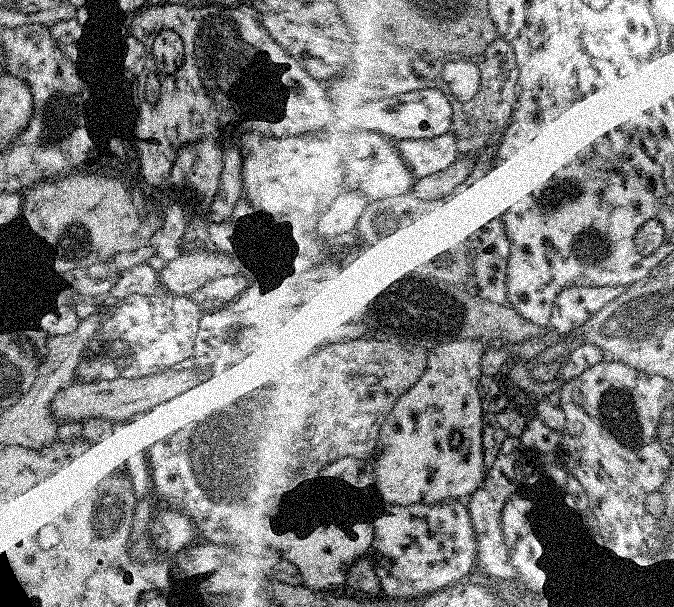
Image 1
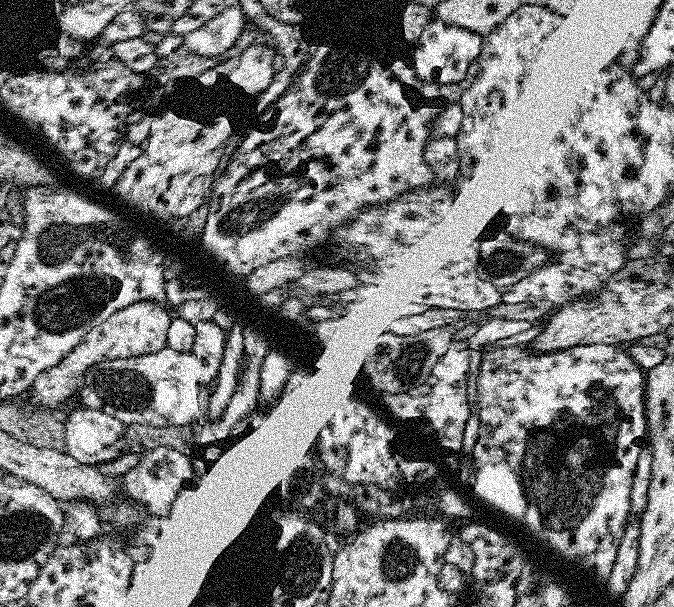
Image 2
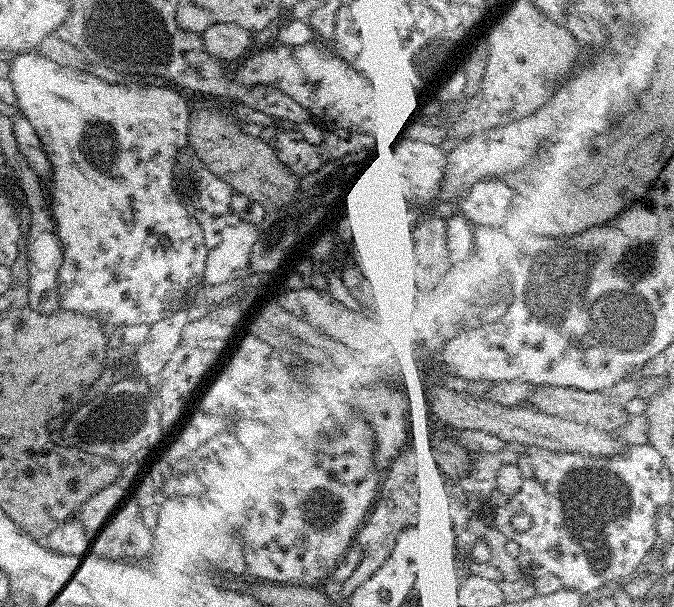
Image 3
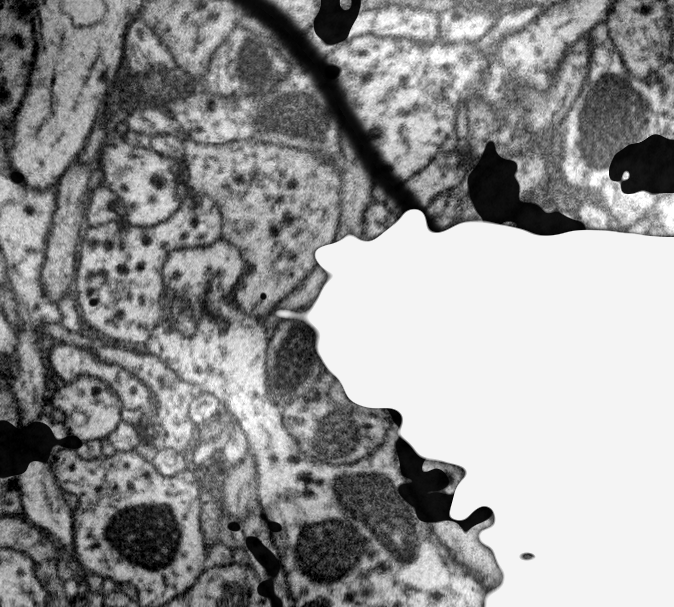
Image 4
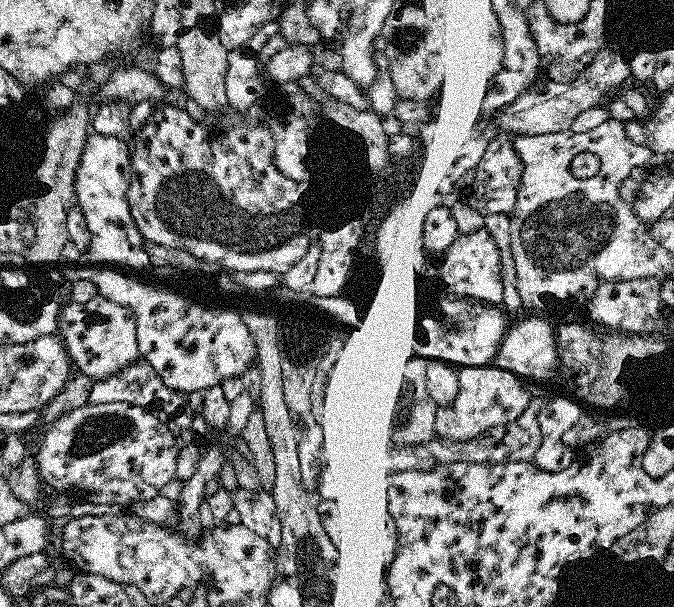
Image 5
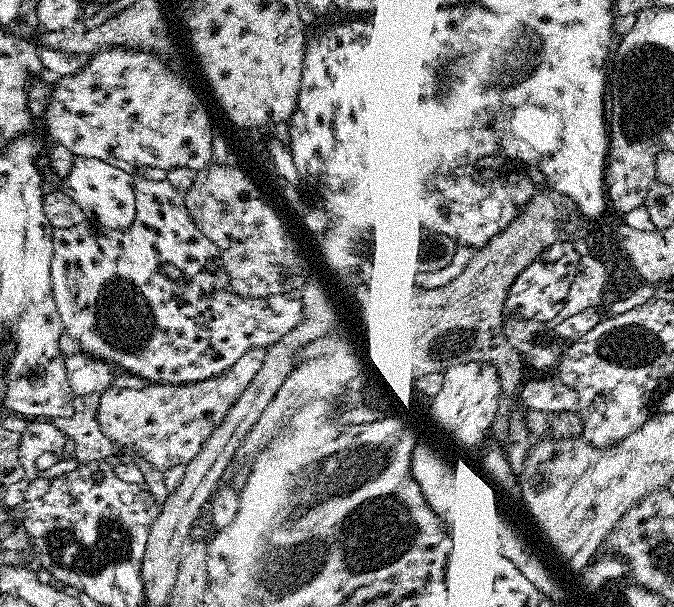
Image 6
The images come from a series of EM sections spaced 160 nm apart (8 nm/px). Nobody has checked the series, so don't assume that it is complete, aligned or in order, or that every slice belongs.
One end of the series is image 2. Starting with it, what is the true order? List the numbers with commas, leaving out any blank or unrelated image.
2, 6, 3, 4, 1, 5

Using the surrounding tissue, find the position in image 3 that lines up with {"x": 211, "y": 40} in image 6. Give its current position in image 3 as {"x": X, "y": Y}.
{"x": 25, "y": 396}

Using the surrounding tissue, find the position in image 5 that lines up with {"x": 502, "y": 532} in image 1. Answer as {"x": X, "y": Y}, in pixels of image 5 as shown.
{"x": 117, "y": 413}

